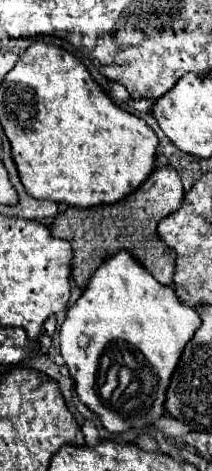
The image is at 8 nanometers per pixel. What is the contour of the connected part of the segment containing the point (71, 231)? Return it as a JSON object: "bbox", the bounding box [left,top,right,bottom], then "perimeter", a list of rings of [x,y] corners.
{"bbox":[51,167,183,289],"perimeter":[[[173,167],[155,169],[155,173],[129,197],[113,205],[99,205],[95,209],[75,209],[69,207],[65,213],[57,215],[51,225],[51,235],[67,239],[73,247],[71,273],[81,289],[97,271],[97,267],[107,261],[117,251],[127,251],[133,255],[159,283],[171,285],[175,273],[175,253],[157,237],[157,223],[169,213],[177,211],[183,203],[183,185]]]}

